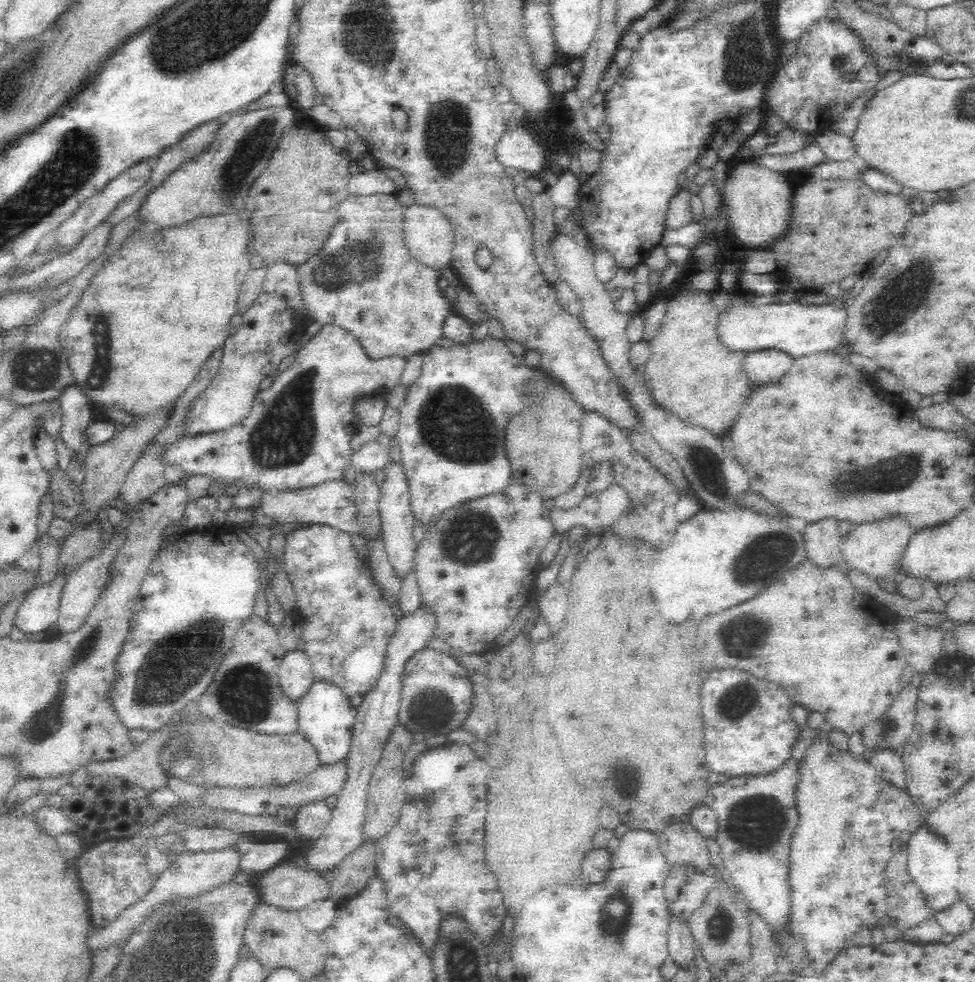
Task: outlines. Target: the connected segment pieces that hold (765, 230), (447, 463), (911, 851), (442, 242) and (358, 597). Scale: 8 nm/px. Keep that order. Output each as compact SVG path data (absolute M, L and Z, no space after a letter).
M735 157L728 163L722 193L727 206L728 228L733 231L736 241L742 244L743 250L766 246L768 240L776 238L786 228L792 193L786 173L768 168L754 157Z
M488 335L480 340L476 339L466 346L450 346L440 347L435 345L422 352L424 362L422 364L422 372L419 377L407 388L406 404L399 410L399 422L397 440L399 441L399 449L401 452L401 465L407 477L409 493L411 494L411 509L416 519L420 520L424 525L426 522L436 516L438 512L442 512L444 508L450 508L452 504L456 504L458 500L468 500L472 496L482 496L486 492L496 492L497 489L504 488L513 482L511 478L511 469L504 454L504 426L510 414L514 414L516 410L520 410L522 406L522 392L524 378L530 374L538 374L539 369L535 372L534 368L525 365L524 359L519 359L509 352L507 344L503 340L490 338Z
M921 825L912 833L908 843L903 849L907 858L907 876L914 886L918 887L920 894L926 903L928 916L935 916L937 912L952 906L958 901L956 892L956 878L958 878L958 864L956 854L940 840L928 831L928 827Z
M416 203L404 207L402 210L402 230L401 236L406 251L412 259L416 259L420 264L429 266L439 271L446 270L449 266L450 250L453 246L452 225L440 210L429 207L420 206Z
M309 524L285 534L285 560L281 569L286 571L296 595L296 609L292 615L300 631L298 650L311 662L315 682L332 684L344 695L364 695L384 670L385 651L397 624L391 608L373 582L370 567L357 556L351 545L349 532L330 524Z

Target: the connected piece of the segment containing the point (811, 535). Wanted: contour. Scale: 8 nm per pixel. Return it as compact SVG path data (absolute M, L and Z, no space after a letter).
M822 519L805 526L800 532L805 559L823 569L838 564L842 559L839 544L843 539L838 525L836 519Z

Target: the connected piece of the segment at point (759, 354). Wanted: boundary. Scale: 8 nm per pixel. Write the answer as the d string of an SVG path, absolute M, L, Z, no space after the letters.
M756 350L746 353L741 361L741 368L748 374L752 384L760 382L776 382L786 376L793 360L784 352L776 350Z

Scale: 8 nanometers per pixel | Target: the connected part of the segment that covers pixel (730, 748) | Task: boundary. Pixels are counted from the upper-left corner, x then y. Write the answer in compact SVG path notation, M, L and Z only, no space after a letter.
M716 668L702 684L705 755L710 770L730 777L767 775L792 759L792 748L802 734L792 718L791 696L771 680L738 670Z

